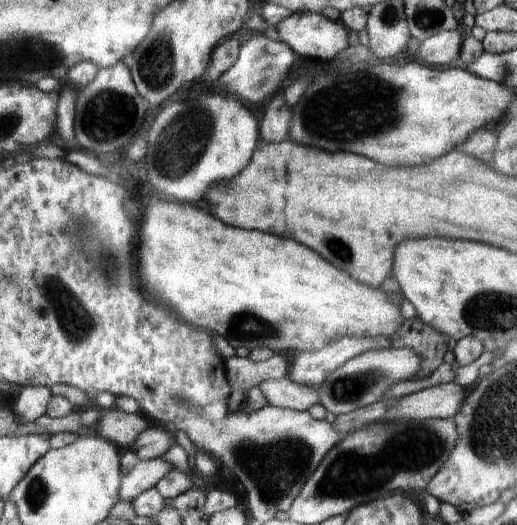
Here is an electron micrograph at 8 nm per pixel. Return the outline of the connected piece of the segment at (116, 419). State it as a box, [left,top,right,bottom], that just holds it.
[99,407,147,447]

